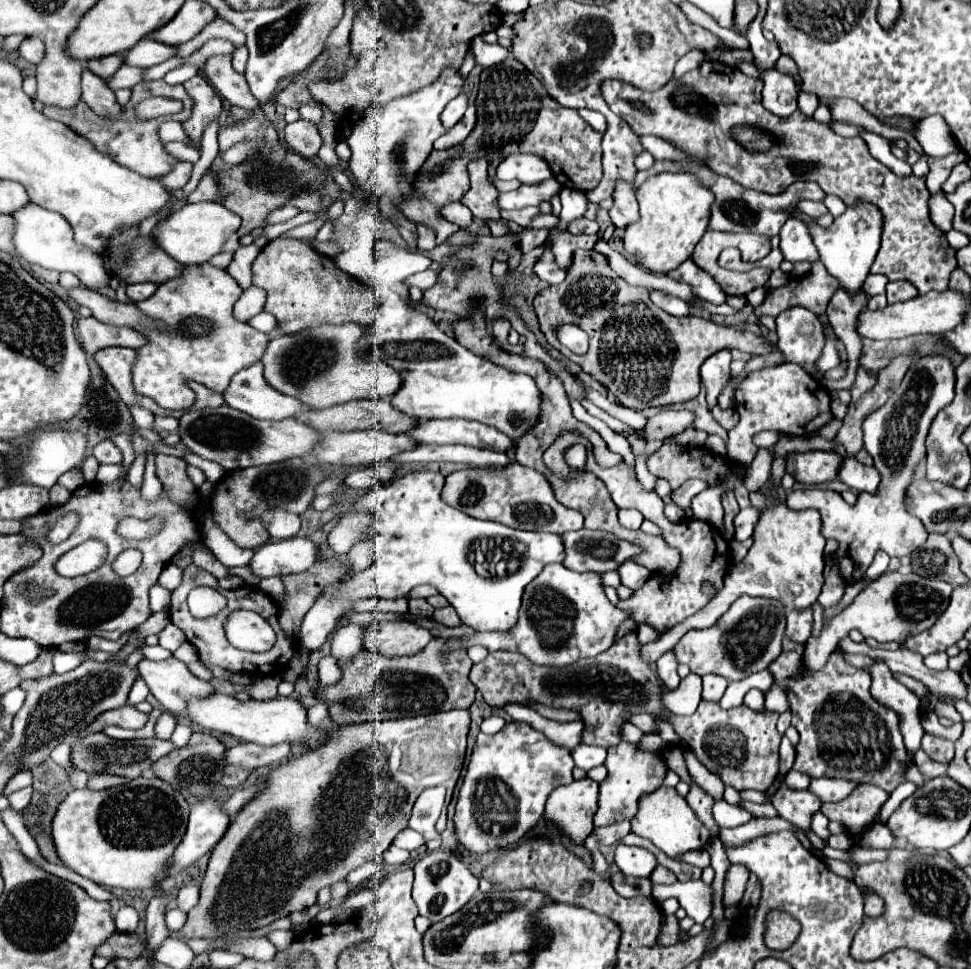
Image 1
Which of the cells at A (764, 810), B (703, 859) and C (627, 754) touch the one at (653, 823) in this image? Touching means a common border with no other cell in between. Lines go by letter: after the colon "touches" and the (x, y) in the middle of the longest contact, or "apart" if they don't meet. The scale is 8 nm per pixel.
A: apart
B: touches (688, 851)
C: touches (640, 799)

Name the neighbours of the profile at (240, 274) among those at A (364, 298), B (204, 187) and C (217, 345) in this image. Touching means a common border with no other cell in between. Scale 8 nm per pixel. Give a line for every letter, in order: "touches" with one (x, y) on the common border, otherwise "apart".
A: touches (251, 267)
B: apart
C: touches (234, 279)

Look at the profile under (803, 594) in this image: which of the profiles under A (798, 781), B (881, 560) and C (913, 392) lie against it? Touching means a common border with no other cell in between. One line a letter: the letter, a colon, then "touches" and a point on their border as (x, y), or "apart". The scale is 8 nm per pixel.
A: apart
B: apart
C: touches (821, 521)

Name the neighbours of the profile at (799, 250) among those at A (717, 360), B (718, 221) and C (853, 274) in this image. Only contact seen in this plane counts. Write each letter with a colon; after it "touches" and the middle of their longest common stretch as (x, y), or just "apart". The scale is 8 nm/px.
A: apart
B: touches (783, 224)
C: touches (809, 233)

